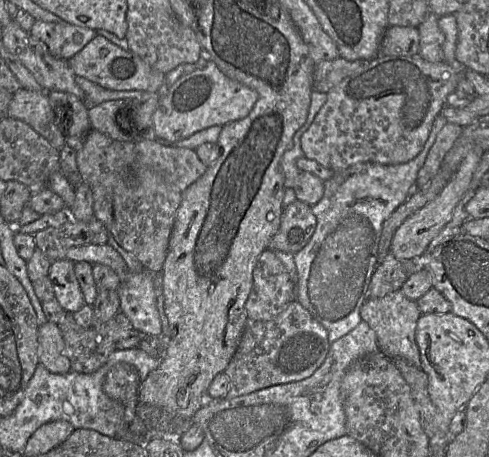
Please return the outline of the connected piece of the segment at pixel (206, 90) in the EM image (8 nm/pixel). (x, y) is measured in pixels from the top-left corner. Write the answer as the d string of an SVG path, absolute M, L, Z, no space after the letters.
M209 61L202 69L182 75L167 91L161 93L153 114L157 138L176 142L213 127L224 126L249 115L258 99L258 93L229 78L219 67Z

